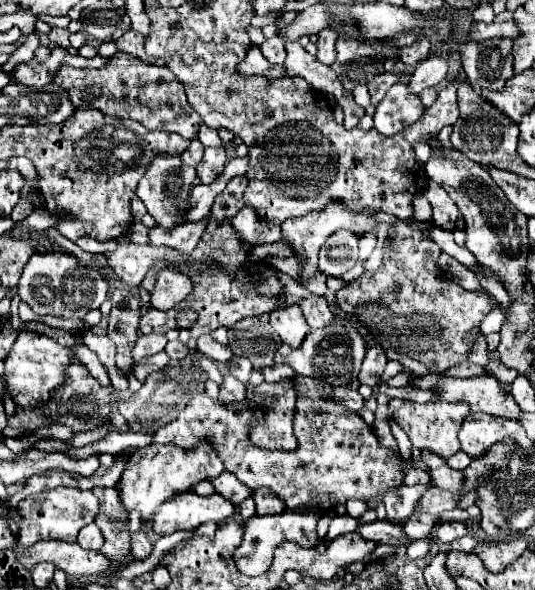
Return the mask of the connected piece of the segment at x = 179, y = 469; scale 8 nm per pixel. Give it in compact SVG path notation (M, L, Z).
M202 441L192 449L182 449L178 445L158 445L152 443L148 447L136 449L126 463L126 471L120 479L120 499L128 511L138 509L142 513L152 513L170 497L194 487L198 481L218 477L224 471L224 463L220 453L208 443Z

